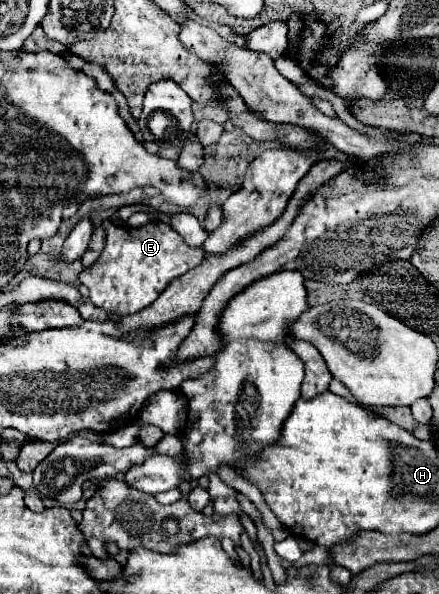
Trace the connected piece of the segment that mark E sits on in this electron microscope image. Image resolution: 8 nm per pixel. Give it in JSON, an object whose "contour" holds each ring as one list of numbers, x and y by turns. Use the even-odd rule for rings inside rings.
{"contour":[[110,219,104,220,107,241,101,257,89,269,79,273,79,281,89,289,89,299,95,307,105,309,109,315,131,315,151,305,161,291,189,269,203,261,201,247,189,247,181,235,161,221,151,221,145,227,117,227]]}

